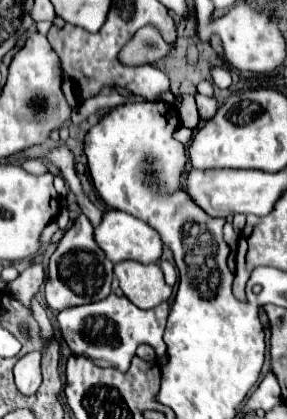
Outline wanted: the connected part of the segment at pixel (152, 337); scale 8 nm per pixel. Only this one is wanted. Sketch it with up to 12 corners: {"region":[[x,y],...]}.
{"region":[[125,296],[65,308],[71,352],[125,372],[139,344],[166,355],[169,304]]}

